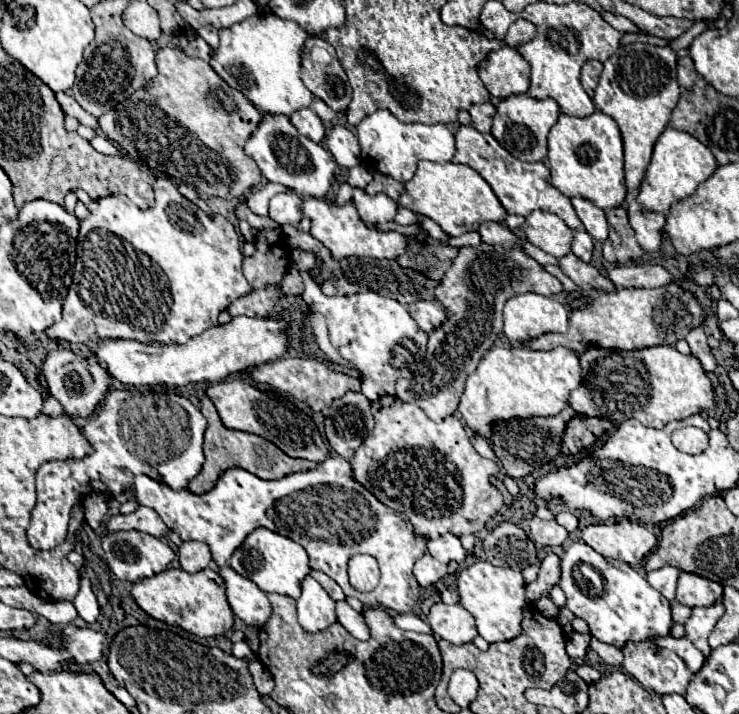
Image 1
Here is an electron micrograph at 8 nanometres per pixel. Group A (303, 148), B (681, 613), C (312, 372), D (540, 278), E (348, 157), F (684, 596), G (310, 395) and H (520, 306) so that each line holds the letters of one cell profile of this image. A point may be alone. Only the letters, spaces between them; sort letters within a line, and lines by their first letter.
A
B
C G
D
E
F
H

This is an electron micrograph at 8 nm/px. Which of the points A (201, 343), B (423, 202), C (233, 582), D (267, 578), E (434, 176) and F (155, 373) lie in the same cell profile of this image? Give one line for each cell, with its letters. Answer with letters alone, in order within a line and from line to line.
A F
B E
C
D

